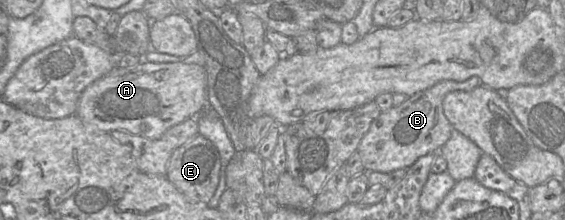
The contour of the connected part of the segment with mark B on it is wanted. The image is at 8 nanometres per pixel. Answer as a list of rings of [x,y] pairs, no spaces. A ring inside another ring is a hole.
[[[477,76],[462,82],[443,80],[382,112],[373,120],[357,148],[365,171],[390,173],[397,169],[407,169],[418,158],[428,153],[438,153],[454,130],[443,112],[444,97],[452,91],[471,91],[481,84]]]

